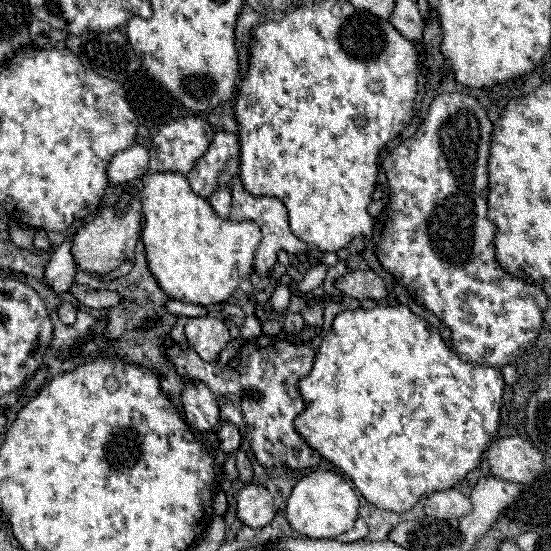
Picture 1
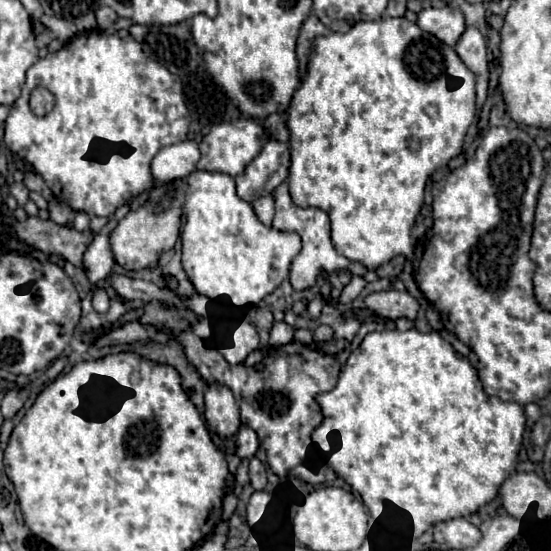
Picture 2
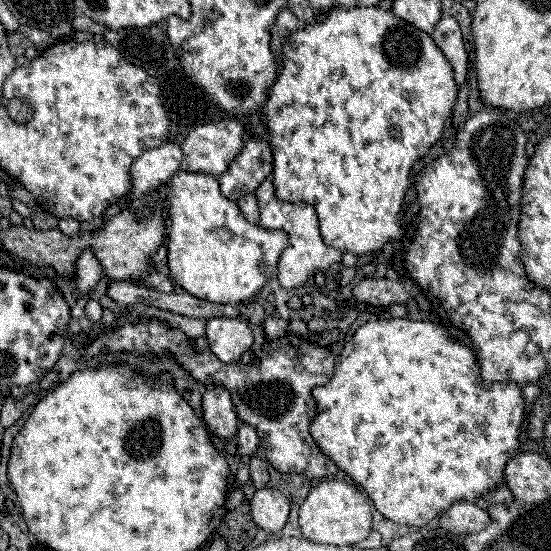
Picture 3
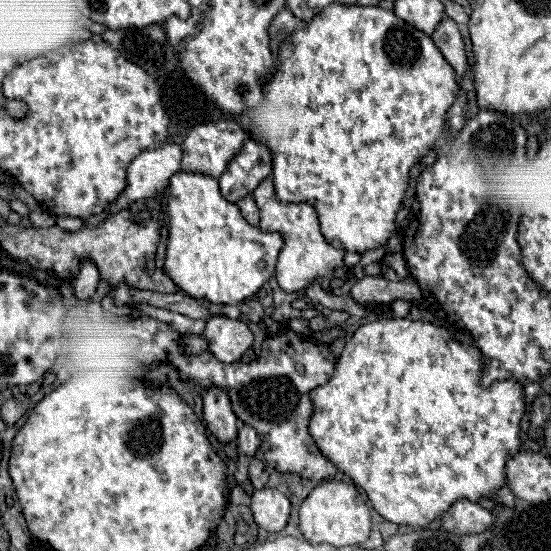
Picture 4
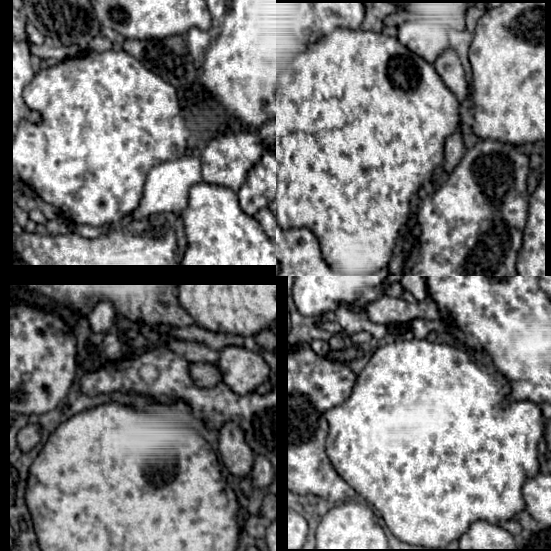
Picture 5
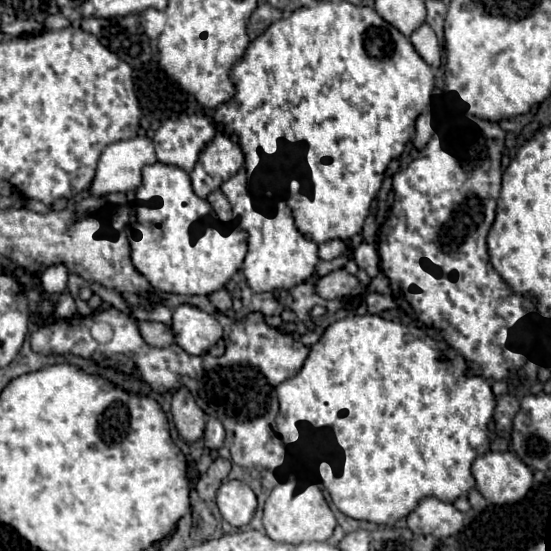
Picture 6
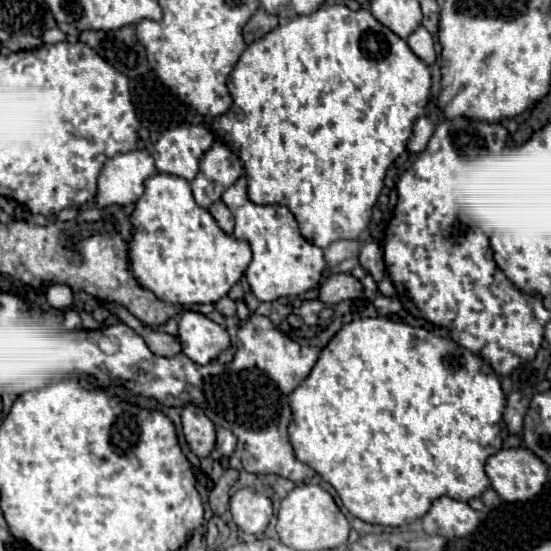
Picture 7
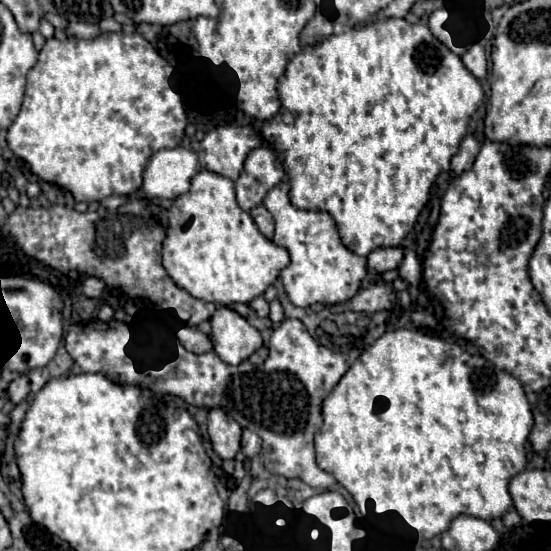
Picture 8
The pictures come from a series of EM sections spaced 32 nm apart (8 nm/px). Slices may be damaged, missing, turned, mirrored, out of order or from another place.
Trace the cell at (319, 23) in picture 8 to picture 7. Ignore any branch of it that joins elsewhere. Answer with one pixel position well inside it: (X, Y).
(263, 23)

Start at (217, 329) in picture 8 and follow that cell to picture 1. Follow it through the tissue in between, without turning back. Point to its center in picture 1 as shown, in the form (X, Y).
(208, 337)

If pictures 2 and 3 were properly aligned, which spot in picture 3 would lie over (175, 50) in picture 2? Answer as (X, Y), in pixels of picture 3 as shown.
(152, 53)

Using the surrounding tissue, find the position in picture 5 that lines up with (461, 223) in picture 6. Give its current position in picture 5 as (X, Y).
(489, 251)

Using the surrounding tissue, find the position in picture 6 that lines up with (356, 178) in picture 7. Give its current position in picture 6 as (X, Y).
(355, 174)

